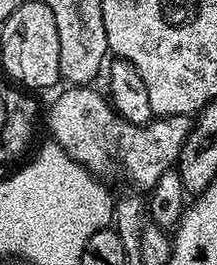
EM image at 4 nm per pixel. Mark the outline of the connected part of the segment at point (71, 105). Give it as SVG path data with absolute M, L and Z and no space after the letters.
M71 85L63 89L67 91L56 97L47 115L50 138L92 175L108 177L120 167L124 177L135 186L132 188L150 192L151 187L157 185L157 177L178 164L181 149L191 132L192 116L165 115L138 127L122 119L95 89L91 85Z

